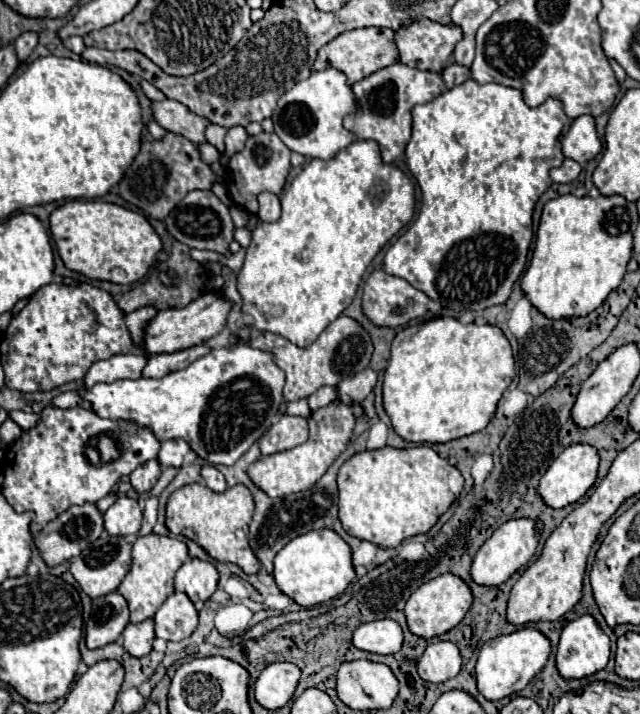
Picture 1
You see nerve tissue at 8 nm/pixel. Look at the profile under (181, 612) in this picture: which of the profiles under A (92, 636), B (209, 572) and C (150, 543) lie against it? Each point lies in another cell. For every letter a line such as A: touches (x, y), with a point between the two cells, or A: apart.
A: apart
B: touches (186, 595)
C: touches (162, 604)

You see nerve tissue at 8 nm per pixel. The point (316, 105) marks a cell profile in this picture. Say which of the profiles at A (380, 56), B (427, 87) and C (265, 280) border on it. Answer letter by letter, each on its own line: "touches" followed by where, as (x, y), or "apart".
A: touches (339, 70)
B: touches (356, 100)
C: touches (334, 154)

